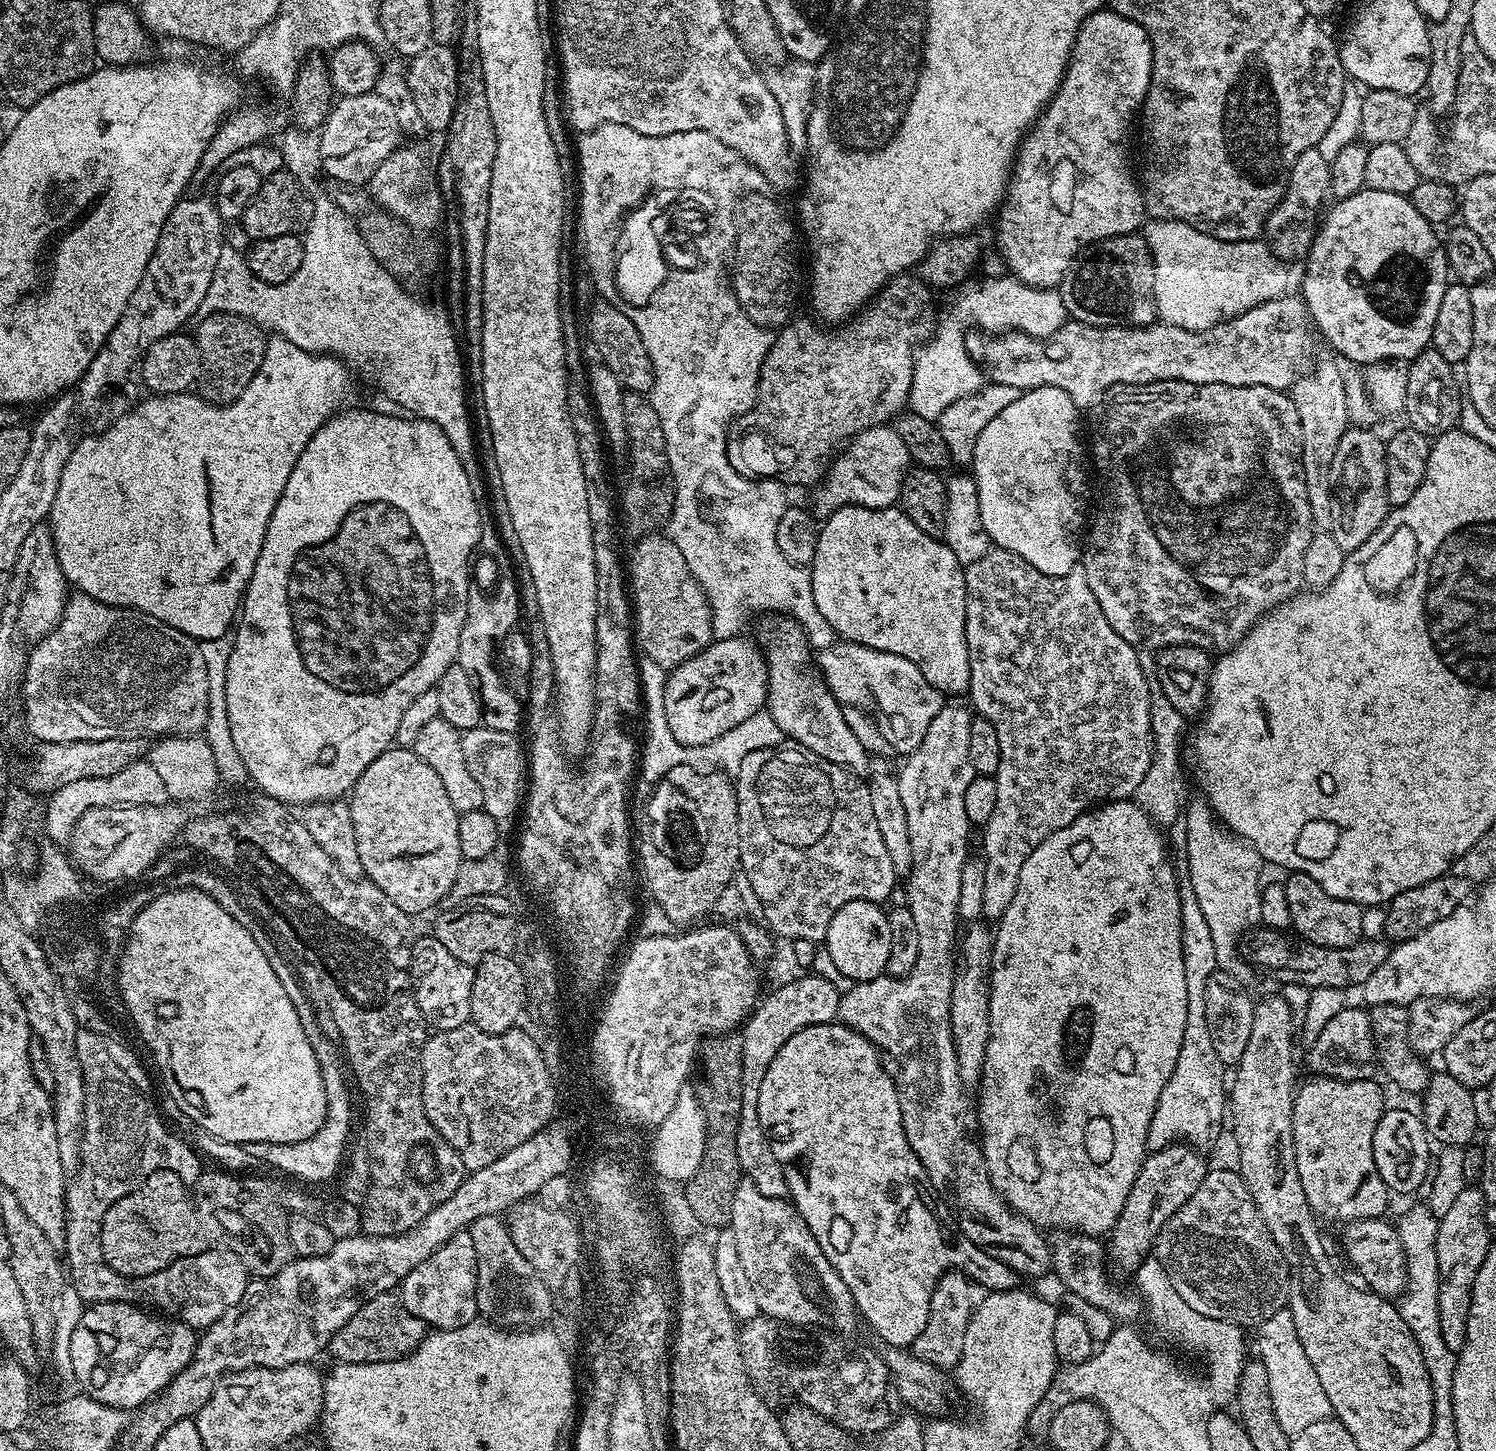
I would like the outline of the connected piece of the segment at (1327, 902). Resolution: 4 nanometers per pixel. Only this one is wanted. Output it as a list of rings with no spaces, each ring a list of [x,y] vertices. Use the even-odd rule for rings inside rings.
[[[1289,871],[1282,883],[1286,890],[1286,902],[1290,905],[1290,918],[1292,928],[1301,936],[1301,941],[1314,946],[1326,946],[1327,948],[1341,948],[1342,946],[1354,946],[1364,936],[1362,930],[1362,914],[1364,908],[1359,904],[1334,898],[1310,878],[1305,872]]]

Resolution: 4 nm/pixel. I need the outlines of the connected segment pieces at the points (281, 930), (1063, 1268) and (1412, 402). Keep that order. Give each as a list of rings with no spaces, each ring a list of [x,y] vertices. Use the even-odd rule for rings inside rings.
[[[261,792],[256,796],[250,812],[218,812],[191,817],[184,826],[182,840],[191,847],[191,851],[211,853],[216,859],[214,866],[218,866],[222,874],[241,879],[242,886],[253,899],[252,904],[244,906],[244,914],[255,921],[269,947],[272,947],[273,954],[286,970],[288,982],[299,989],[299,994],[309,1004],[313,1020],[304,1020],[302,1030],[306,1030],[314,1058],[318,1058],[318,1070],[326,1090],[326,1118],[319,1130],[302,1142],[250,1142],[240,1147],[202,1130],[202,1126],[191,1120],[166,1091],[159,1093],[158,1108],[181,1133],[192,1135],[191,1143],[205,1157],[208,1155],[210,1159],[217,1160],[215,1163],[225,1169],[243,1169],[240,1167],[244,1164],[245,1152],[296,1180],[320,1184],[337,1171],[336,1176],[342,1168],[340,1136],[347,1134],[348,1119],[352,1116],[352,1104],[348,1101],[348,1088],[344,1084],[360,1084],[360,1092],[364,1095],[362,1140],[372,1168],[371,1184],[360,1208],[360,1223],[367,1235],[396,1236],[405,1228],[418,1226],[418,1222],[422,1222],[434,1206],[446,1202],[446,1198],[462,1186],[466,1175],[458,1150],[454,1150],[450,1142],[440,1139],[438,1130],[434,1130],[422,1106],[420,1051],[424,1048],[426,1025],[423,1014],[418,1010],[413,977],[408,977],[407,972],[412,964],[414,946],[413,917],[395,906],[371,880],[344,875],[326,850],[314,841],[303,821],[292,816],[293,811],[287,805]],[[425,1146],[430,1146],[436,1167],[435,1177],[427,1182],[416,1177],[411,1168],[414,1150]]]
[[[1067,1230],[1055,1231],[1049,1237],[1049,1248],[1052,1254],[1051,1271],[1077,1296],[1085,1300],[1092,1308],[1100,1312],[1109,1312],[1116,1322],[1132,1322],[1139,1312],[1142,1312],[1142,1301],[1135,1291],[1127,1292],[1119,1288],[1108,1277],[1109,1265],[1106,1263],[1106,1250],[1103,1243],[1097,1238],[1084,1233]]]
[[[1429,346],[1419,352],[1413,360],[1407,361],[1406,367],[1408,373],[1403,415],[1408,416],[1407,423],[1410,427],[1429,438],[1441,436],[1443,432],[1457,427],[1460,422],[1462,388],[1458,383],[1458,372],[1454,365],[1446,362],[1442,354],[1438,354]]]

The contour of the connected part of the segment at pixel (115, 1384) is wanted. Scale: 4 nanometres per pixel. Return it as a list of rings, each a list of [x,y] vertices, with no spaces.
[[[135,1303],[93,1304],[83,1309],[70,1338],[75,1383],[106,1406],[139,1409],[143,1400],[151,1401],[192,1361],[197,1339],[188,1325],[161,1318]]]

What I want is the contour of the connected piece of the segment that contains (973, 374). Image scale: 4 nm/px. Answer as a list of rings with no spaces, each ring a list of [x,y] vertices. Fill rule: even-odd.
[[[941,315],[939,317],[936,331],[933,332],[931,340],[919,345],[912,357],[912,381],[910,382],[910,394],[908,395],[908,408],[922,418],[937,421],[952,402],[958,398],[974,394],[986,384],[986,377],[978,367],[975,360],[969,356],[964,341],[965,333],[960,333],[960,324],[952,316]]]

